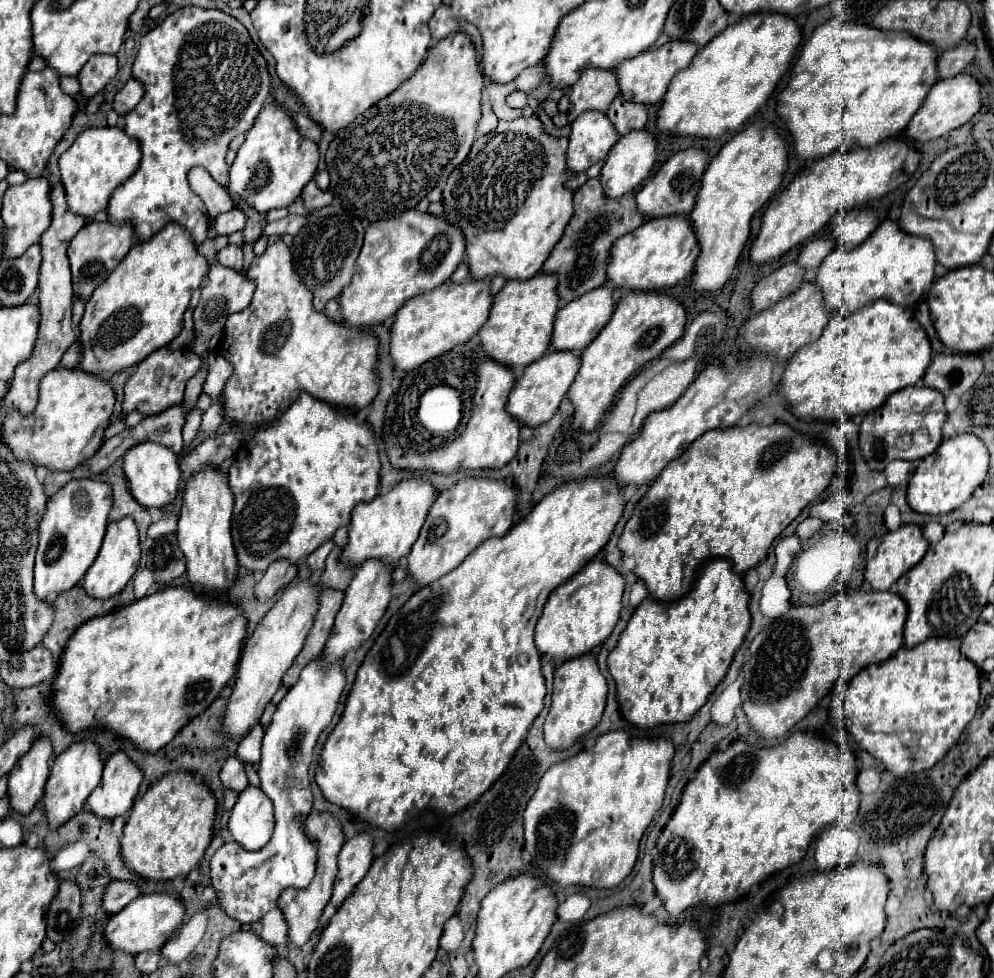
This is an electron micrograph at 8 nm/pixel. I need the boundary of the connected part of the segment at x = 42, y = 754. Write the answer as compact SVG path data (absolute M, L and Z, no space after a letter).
M36 739L30 751L10 771L6 795L10 799L10 807L16 813L28 815L42 797L44 785L50 775L50 761L52 761L50 741Z

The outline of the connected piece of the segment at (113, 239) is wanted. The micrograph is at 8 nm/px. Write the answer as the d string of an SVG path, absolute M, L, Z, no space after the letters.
M92 221L90 225L82 227L68 247L68 259L72 267L72 283L74 283L74 295L76 299L88 299L92 291L114 271L114 267L126 257L126 253L132 247L134 231L128 223L112 225L108 221Z

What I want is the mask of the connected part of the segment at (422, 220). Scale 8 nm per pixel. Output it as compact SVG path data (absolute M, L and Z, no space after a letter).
M416 209L406 211L394 219L376 221L366 229L364 245L356 261L356 273L348 287L342 289L342 295L338 297L342 317L350 327L372 327L376 323L386 321L392 317L402 303L408 299L422 295L426 291L432 291L440 287L444 281L450 279L450 275L456 271L458 263L464 259L466 243L462 237L462 231L458 227L452 227L444 221L444 217L432 217L430 213L420 213Z

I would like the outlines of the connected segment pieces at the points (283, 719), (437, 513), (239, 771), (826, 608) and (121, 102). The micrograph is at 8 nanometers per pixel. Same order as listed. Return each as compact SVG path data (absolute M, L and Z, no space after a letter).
M318 659L310 661L302 669L298 683L294 683L278 703L274 721L264 735L258 775L262 779L260 789L274 803L276 829L272 839L258 851L246 851L240 843L228 841L210 859L212 885L216 889L218 903L226 915L240 923L260 921L262 915L276 907L284 889L306 889L316 875L316 843L306 835L304 823L312 811L308 767L320 733L334 717L344 685L346 677L340 663L324 667Z
M462 479L458 485L442 491L434 501L426 523L408 555L408 573L422 587L458 567L480 543L490 537L502 537L512 527L516 509L516 489L502 481L490 479Z
M228 757L226 763L222 765L220 781L222 781L224 789L232 789L232 791L246 789L248 787L248 779L246 779L244 763L240 763L236 757Z
M848 591L844 595L830 597L820 605L792 607L782 619L774 621L754 639L754 643L750 645L750 657L742 667L742 711L746 713L750 727L762 739L780 739L818 705L818 701L834 687L838 677L848 673L848 677L852 679L870 663L882 663L890 659L904 643L902 631L906 611L906 603L898 593L892 591Z
M130 79L130 81L122 87L122 91L116 93L116 97L114 97L114 111L116 111L120 117L126 115L128 111L132 111L132 109L140 103L142 95L144 95L142 83L136 81L136 79Z

